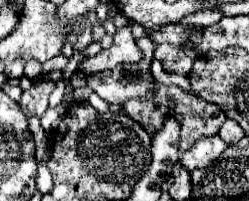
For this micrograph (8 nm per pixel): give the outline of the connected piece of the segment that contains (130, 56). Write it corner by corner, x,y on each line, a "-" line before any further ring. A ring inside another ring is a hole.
128,26
118,28
114,34
114,44
108,50
102,50
100,54
88,58
82,68
86,70
86,74
94,74
94,72
102,72
102,70
112,70
116,66
126,66
126,64
134,64
142,58
142,50
136,46
134,36
130,32

